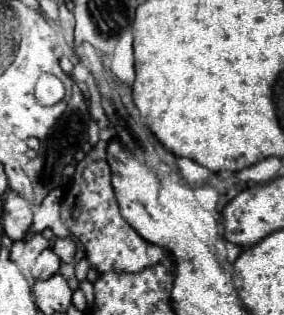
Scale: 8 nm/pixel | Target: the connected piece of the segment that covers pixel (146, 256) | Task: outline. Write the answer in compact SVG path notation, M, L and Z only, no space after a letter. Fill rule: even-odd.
M97 142L97 146L77 164L69 188L71 194L61 208L61 218L65 226L81 240L81 244L87 250L87 260L99 272L141 272L143 268L167 258L167 252L159 246L141 240L141 236L121 218L111 188L111 170L105 160L105 154L107 142Z

